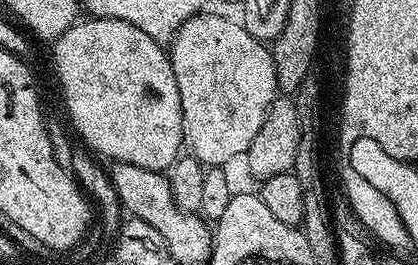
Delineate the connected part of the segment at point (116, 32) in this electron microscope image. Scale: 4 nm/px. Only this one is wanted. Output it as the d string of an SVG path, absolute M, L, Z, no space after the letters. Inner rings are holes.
M88 16L62 32L62 36L51 43L50 50L72 126L93 155L101 154L104 158L112 158L113 163L136 164L138 168L161 172L167 171L181 157L184 142L182 100L178 96L178 80L174 80L169 51L163 45L126 20ZM131 134L136 134L136 139L132 139Z

